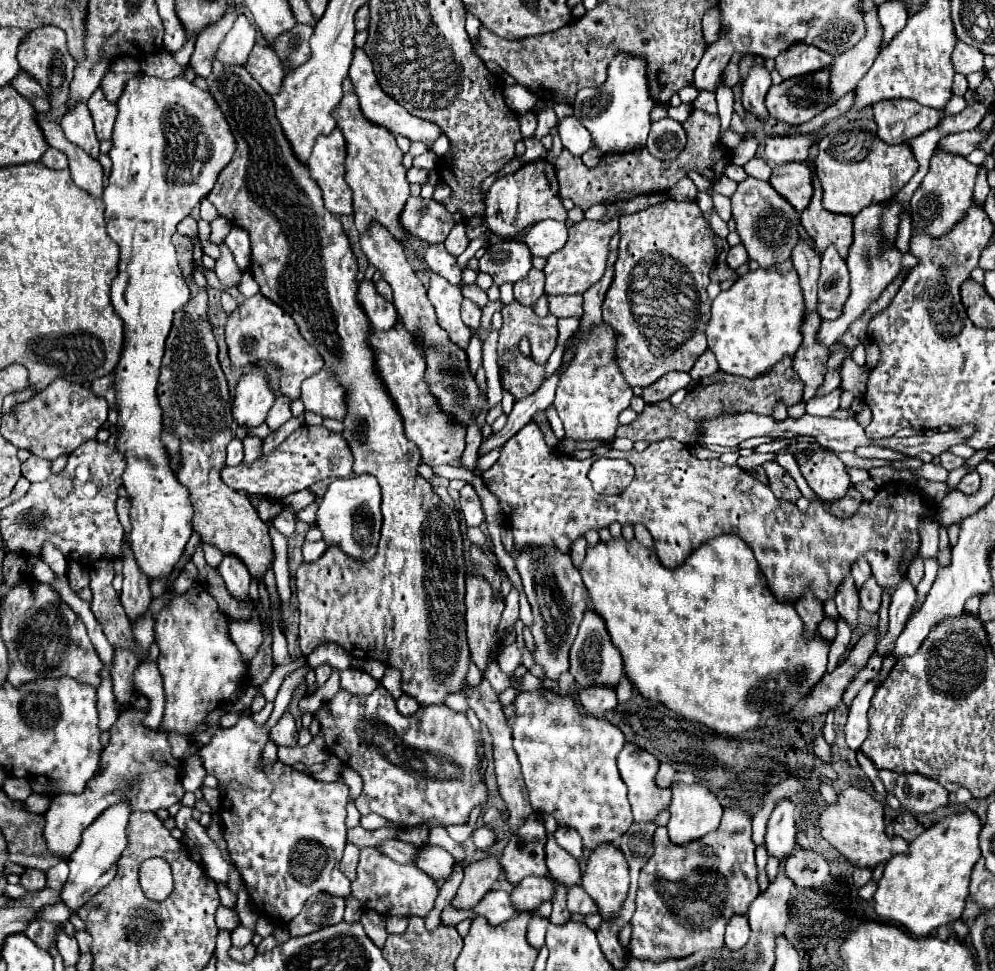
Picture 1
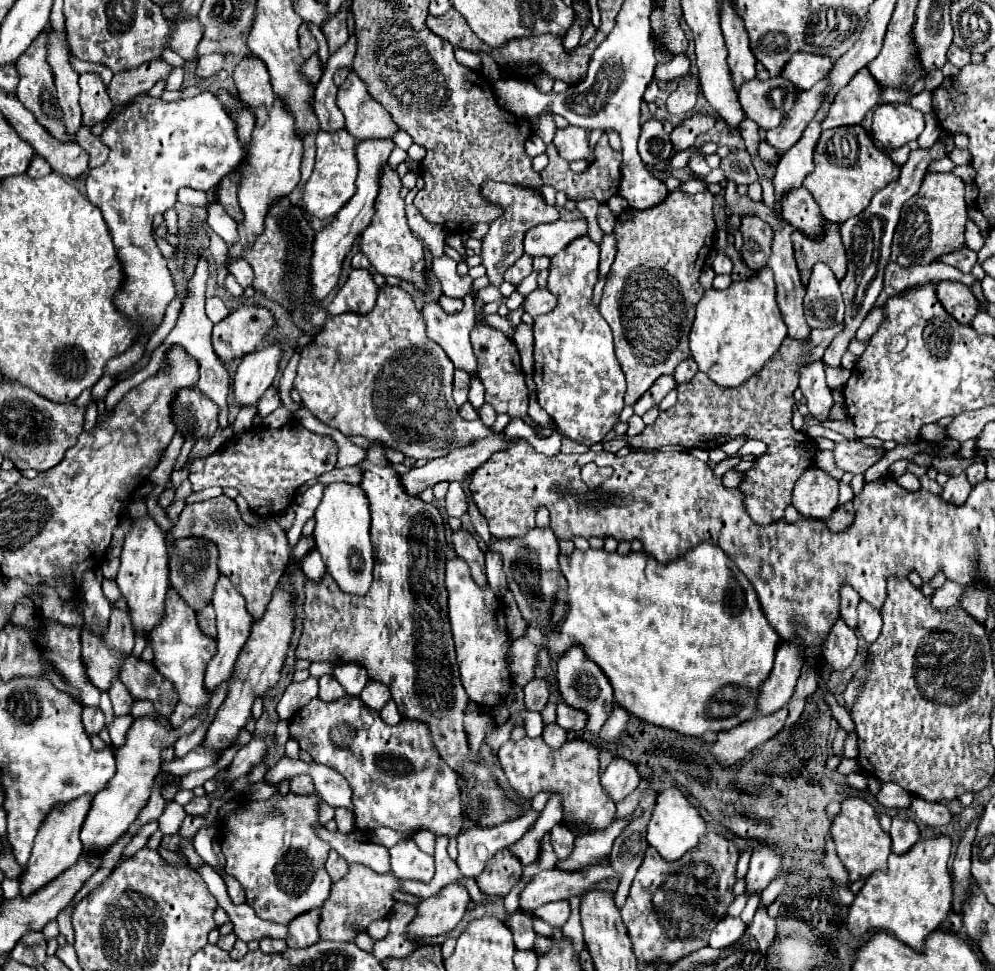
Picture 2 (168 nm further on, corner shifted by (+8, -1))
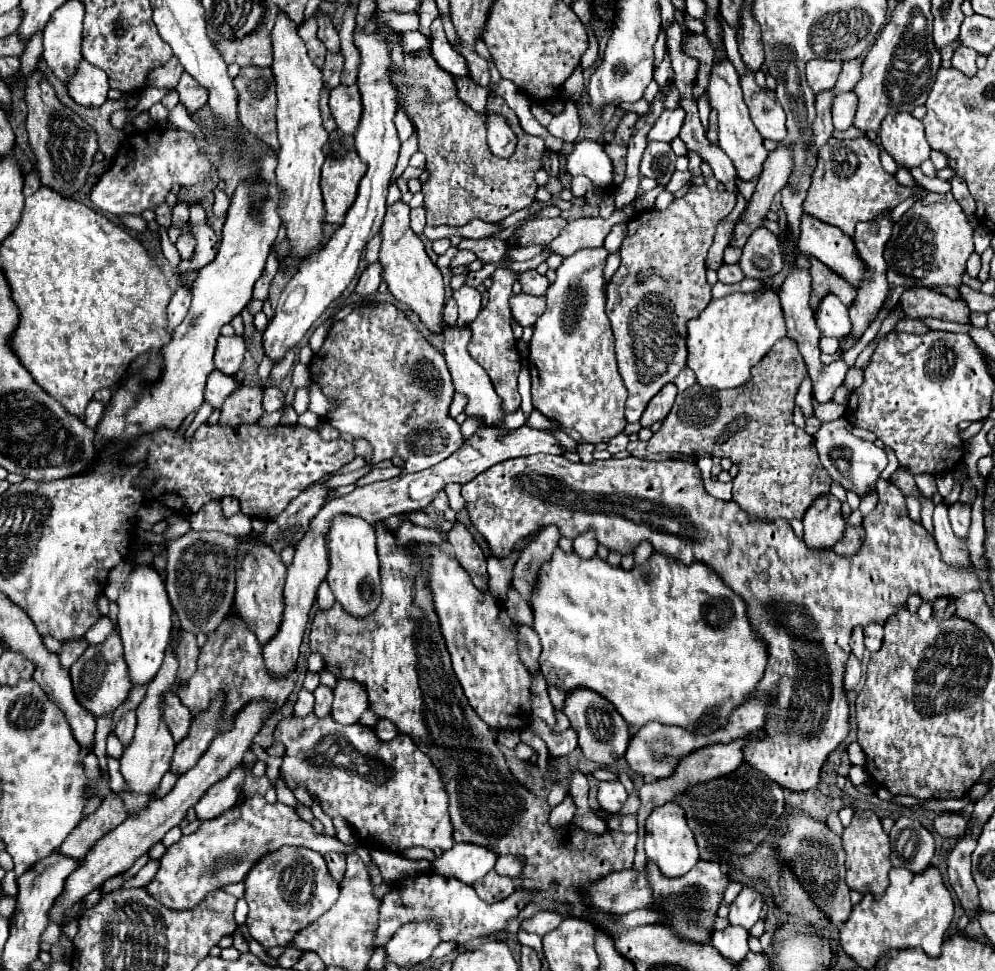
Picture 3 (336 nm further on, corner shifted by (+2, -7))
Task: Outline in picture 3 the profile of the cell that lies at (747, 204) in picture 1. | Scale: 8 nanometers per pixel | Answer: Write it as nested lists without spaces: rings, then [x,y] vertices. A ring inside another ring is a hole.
[[[758,228],[758,232],[750,236],[740,258],[740,268],[746,278],[758,280],[772,278],[784,268],[778,238],[768,228]]]

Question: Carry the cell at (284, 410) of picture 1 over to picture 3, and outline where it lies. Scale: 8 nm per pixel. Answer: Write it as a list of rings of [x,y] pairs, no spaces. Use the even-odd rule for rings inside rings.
[[[268,386],[264,388],[264,410],[266,412],[276,412],[280,410],[284,404],[284,392],[276,386]]]

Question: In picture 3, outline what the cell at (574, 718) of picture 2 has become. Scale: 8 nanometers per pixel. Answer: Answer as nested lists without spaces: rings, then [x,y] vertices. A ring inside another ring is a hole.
[[[538,718],[530,722],[530,728],[532,728],[532,732],[536,736],[540,736],[546,742],[546,746],[548,746],[548,758],[550,760],[564,758],[564,756],[568,756],[578,746],[576,732],[572,728],[564,730],[564,732],[550,732]]]

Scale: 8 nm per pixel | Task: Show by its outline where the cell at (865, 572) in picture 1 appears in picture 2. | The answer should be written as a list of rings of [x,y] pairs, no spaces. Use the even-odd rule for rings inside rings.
[[[844,584],[840,588],[840,616],[850,628],[856,628],[856,622],[858,622],[858,616],[856,616],[858,602],[860,602],[860,596],[856,594],[856,590],[852,590],[850,584]]]

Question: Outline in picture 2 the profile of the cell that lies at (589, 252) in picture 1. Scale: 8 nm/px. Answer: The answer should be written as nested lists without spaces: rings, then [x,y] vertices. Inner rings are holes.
[[[588,236],[576,238],[570,242],[560,254],[556,254],[550,262],[550,276],[548,276],[548,290],[556,294],[558,306],[552,314],[544,314],[534,318],[534,380],[538,386],[538,402],[550,414],[554,424],[560,432],[580,444],[592,446],[604,440],[618,416],[624,408],[624,392],[626,380],[624,372],[614,354],[614,340],[608,322],[600,316],[598,308],[592,306],[592,288],[598,280],[598,258],[600,246],[592,242]]]

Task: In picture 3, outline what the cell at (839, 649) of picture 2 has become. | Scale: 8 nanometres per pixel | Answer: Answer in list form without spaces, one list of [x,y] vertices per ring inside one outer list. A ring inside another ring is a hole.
[[[850,654],[848,658],[848,664],[846,664],[846,676],[844,676],[844,688],[846,690],[852,690],[858,686],[860,682],[860,676],[862,676],[862,670],[860,670],[860,662],[856,660],[856,656]]]

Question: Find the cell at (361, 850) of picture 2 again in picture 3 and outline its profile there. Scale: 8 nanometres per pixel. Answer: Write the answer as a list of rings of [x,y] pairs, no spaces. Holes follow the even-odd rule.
[[[252,794],[218,818],[202,822],[194,834],[182,836],[176,844],[166,848],[164,856],[160,858],[160,868],[146,886],[146,892],[170,910],[190,910],[198,906],[210,892],[234,882],[242,882],[256,862],[270,852],[280,850],[282,846],[306,846],[322,856],[326,852],[348,852],[348,846],[334,836],[316,834],[312,824],[304,822],[292,808],[280,802],[268,804],[264,796]]]

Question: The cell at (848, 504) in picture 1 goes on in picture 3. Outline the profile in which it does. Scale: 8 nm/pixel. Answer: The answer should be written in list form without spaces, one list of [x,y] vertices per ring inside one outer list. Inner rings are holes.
[[[848,526],[844,532],[844,538],[832,548],[838,556],[852,556],[858,552],[858,548],[864,542],[864,528],[862,526]]]

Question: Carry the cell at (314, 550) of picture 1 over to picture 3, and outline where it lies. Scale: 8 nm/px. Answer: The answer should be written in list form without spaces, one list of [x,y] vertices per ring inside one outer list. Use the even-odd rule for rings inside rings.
[[[322,582],[320,590],[318,590],[318,608],[320,608],[320,610],[328,610],[328,608],[332,608],[332,606],[334,606],[334,596],[332,596],[328,584]]]

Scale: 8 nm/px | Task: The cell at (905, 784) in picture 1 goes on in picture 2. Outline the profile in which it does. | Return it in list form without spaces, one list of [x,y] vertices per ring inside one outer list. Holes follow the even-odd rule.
[[[912,796],[912,804],[910,804],[910,812],[922,820],[928,826],[944,826],[950,822],[952,814],[948,812],[948,808],[940,802],[928,802],[920,796]]]

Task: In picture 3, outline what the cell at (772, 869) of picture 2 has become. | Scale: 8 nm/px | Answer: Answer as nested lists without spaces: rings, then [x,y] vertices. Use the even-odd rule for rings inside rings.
[[[742,888],[738,898],[730,904],[728,922],[732,926],[742,926],[750,930],[760,918],[760,910],[762,910],[762,894],[758,894],[752,888]]]

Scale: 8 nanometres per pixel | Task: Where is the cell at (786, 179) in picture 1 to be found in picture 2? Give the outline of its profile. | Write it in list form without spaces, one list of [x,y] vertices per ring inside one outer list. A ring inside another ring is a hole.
[[[804,186],[790,190],[790,194],[780,200],[780,210],[782,218],[786,218],[792,228],[804,230],[808,234],[820,234],[824,218],[816,206],[816,200]]]

